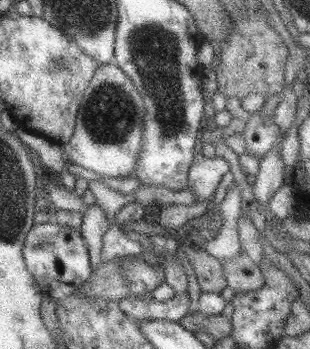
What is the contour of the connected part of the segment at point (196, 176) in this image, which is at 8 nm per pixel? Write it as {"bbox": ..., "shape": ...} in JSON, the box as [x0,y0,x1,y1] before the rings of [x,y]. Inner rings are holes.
{"bbox":[190,152,230,202],"shape":[[[202,152],[196,153],[196,162],[192,163],[191,168],[191,184],[190,189],[195,192],[197,196],[197,202],[202,202],[210,199],[214,199],[214,193],[218,188],[218,185],[222,181],[224,175],[230,171],[230,163],[223,159],[221,156],[215,156],[207,158],[202,155]]]}

